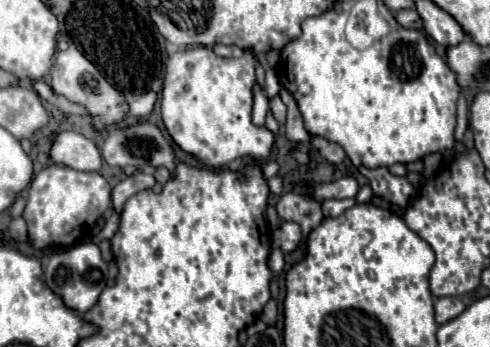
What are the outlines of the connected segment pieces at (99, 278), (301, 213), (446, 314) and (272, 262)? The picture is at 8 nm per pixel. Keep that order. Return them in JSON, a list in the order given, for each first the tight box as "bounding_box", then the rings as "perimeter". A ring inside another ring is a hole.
[{"bounding_box":[44,242,108,314],"perimeter":[[[82,242],[76,246],[64,248],[56,254],[52,254],[48,258],[48,262],[44,264],[46,286],[62,298],[64,306],[68,306],[70,310],[74,310],[78,314],[84,314],[86,310],[90,310],[96,304],[100,292],[106,286],[106,280],[108,280],[108,266],[100,256],[98,244],[94,244],[94,242]]]},{"bounding_box":[276,192,322,236],"perimeter":[[[288,192],[288,194],[280,196],[276,210],[278,210],[278,216],[282,220],[290,220],[290,222],[300,224],[304,236],[308,236],[310,230],[322,222],[320,206],[314,204],[312,200],[304,198],[298,192]]]},{"bounding_box":[434,296,464,324],"perimeter":[[[456,296],[438,298],[438,300],[434,300],[434,310],[436,310],[436,322],[438,324],[444,324],[444,322],[456,318],[464,310],[464,304]]]},{"bounding_box":[268,248,284,274],"perimeter":[[[274,248],[270,252],[270,256],[268,256],[268,268],[272,270],[272,274],[278,274],[284,268],[284,254],[278,248]]]}]

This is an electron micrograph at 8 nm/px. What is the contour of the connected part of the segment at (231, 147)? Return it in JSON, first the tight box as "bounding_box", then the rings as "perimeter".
{"bounding_box":[162,46,274,168],"perimeter":[[[190,46],[168,58],[166,80],[162,90],[162,122],[172,136],[172,140],[188,154],[198,158],[208,168],[226,168],[236,158],[254,158],[266,160],[272,144],[274,132],[262,126],[255,126],[250,120],[252,114],[252,86],[256,82],[254,74],[254,54],[250,50],[240,58],[220,58],[210,48]]]}

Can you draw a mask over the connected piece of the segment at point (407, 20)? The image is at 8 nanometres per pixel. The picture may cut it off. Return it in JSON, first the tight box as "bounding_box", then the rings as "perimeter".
{"bounding_box":[394,8,422,30],"perimeter":[[[404,8],[404,10],[396,12],[394,18],[396,18],[396,22],[398,22],[402,28],[416,28],[416,30],[422,30],[422,20],[420,20],[420,16],[418,16],[418,12],[416,12],[414,8],[410,8],[410,10]]]}

